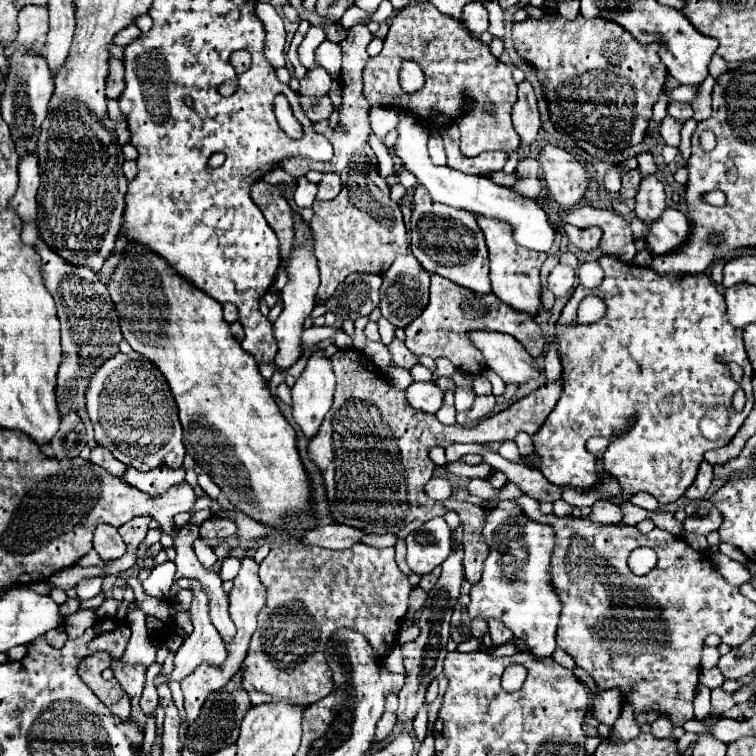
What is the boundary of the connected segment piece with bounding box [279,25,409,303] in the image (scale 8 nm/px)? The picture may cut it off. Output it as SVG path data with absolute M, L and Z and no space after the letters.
M355 25L349 29L347 39L341 43L343 47L343 67L341 67L341 91L343 91L343 107L339 111L339 121L345 125L345 131L327 133L327 121L317 123L315 131L323 133L333 145L333 159L327 163L307 163L301 157L289 157L279 163L291 175L305 175L307 171L333 171L343 181L343 191L333 201L313 203L315 217L311 219L311 229L315 233L315 253L321 261L321 285L317 291L317 299L327 301L337 285L345 281L349 273L375 273L383 275L397 255L407 253L407 229L403 223L401 209L389 197L389 185L375 171L375 153L367 143L369 121L367 121L367 99L363 97L363 67L369 59L367 45L373 39L365 25Z

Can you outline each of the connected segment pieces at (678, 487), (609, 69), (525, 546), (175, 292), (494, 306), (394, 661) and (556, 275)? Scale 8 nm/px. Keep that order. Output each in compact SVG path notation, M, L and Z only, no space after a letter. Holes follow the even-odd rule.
M601 255L597 261L605 271L601 287L587 289L579 285L571 295L569 303L565 305L565 309L577 309L583 297L595 295L603 299L607 311L603 319L591 325L573 323L571 313L569 315L565 313L557 321L557 337L559 337L559 351L563 365L563 375L561 375L563 393L555 409L545 419L545 423L531 437L535 453L541 457L539 471L553 485L593 489L599 481L599 469L597 469L597 459L585 449L587 439L597 435L611 437L615 431L627 425L629 415L637 415L637 421L633 423L631 431L627 435L611 439L603 455L601 473L613 477L621 487L621 493L609 497L607 501L623 505L631 501L633 495L645 491L663 505L675 503L679 497L685 495L685 491L695 481L699 463L703 461L703 453L727 445L755 405L751 389L753 367L743 347L741 329L735 329L729 323L723 295L705 273L677 279L677 277L661 277L659 273L653 273L653 269L649 267L627 265L623 261L617 261L617 257ZM717 355L721 355L723 361L717 361L715 359ZM729 363L741 365L743 379L739 383L733 381ZM739 389L743 389L747 397L743 411L735 411L731 405L731 399Z
M545 15L541 21L527 19L523 23L513 23L513 41L517 53L549 77L549 85L545 85L545 95L549 99L551 117L557 125L569 129L569 133L573 133L575 137L581 137L583 141L589 141L601 149L621 151L643 141L653 115L653 105L663 91L667 75L667 69L657 55L657 43L637 45L631 33L625 33L621 25L601 21L599 17L585 19L581 15L575 21L567 21L561 15Z
M499 501L497 509L487 513L487 525L483 529L483 535L487 537L487 545L491 551L485 561L481 581L471 589L471 603L467 607L469 617L497 619L505 627L509 627L517 639L525 641L525 651L531 653L535 659L551 657L555 649L555 629L561 613L559 597L555 589L549 585L549 559L555 545L553 529L549 525L541 525L531 519L525 519L525 515L517 509L515 501Z
M127 245L123 249L123 257L111 275L107 289L115 303L123 337L137 353L159 367L171 387L179 407L187 453L221 487L229 503L259 523L275 523L301 531L313 529L315 517L309 513L311 483L295 447L295 431L271 397L257 361L245 353L231 335L229 323L223 319L221 303L193 287L187 279L177 277L163 257L143 245Z
M431 275L431 299L425 311L407 325L405 333L405 345L413 355L427 355L431 359L447 357L461 373L465 375L479 375L483 369L487 369L487 363L483 361L481 351L471 343L469 333L471 331L499 331L515 337L527 351L531 351L531 357L541 357L545 349L545 335L543 329L535 323L535 319L529 313L519 313L513 307L499 301L493 293L479 295L471 289L465 289L461 285L455 285L453 281Z
M393 647L391 653L383 659L383 665L391 673L403 673L405 667L403 667L403 661L401 661L401 649L399 647Z
M557 265L549 275L549 291L557 297L567 297L575 289L575 269L567 265Z

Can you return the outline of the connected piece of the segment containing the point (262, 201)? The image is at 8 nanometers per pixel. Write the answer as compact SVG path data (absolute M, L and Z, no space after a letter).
M265 181L253 183L251 197L279 237L281 257L285 259L293 247L293 209L287 205L287 199L281 197L281 191Z

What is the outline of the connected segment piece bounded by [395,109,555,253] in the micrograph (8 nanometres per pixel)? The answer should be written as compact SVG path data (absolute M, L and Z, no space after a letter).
M399 111L399 123L397 123L397 143L395 143L395 153L401 159L401 165L411 171L419 183L423 183L431 197L439 203L445 203L449 207L457 207L457 209L465 209L471 211L475 215L485 215L485 217L495 217L495 219L503 219L507 223L511 223L513 233L515 233L515 241L527 249L533 251L549 251L553 247L555 241L555 231L549 225L549 215L545 213L545 209L533 201L527 199L519 193L515 193L513 189L507 187L499 187L495 185L491 179L487 177L477 177L477 175L467 175L461 171L455 171L451 167L441 167L435 165L429 157L427 151L427 139L429 139L429 131L419 123L419 119L409 113L409 111Z

